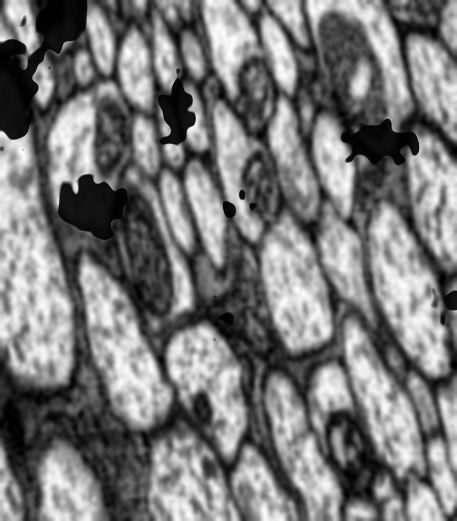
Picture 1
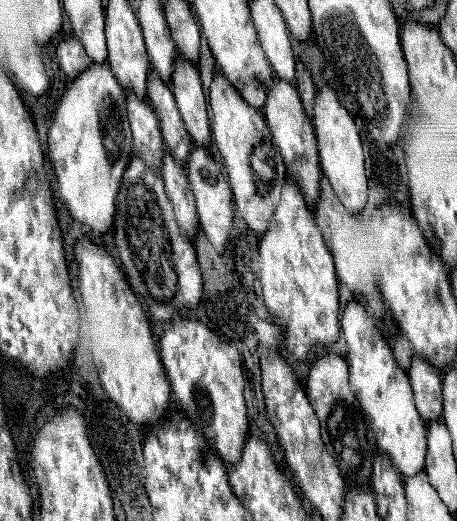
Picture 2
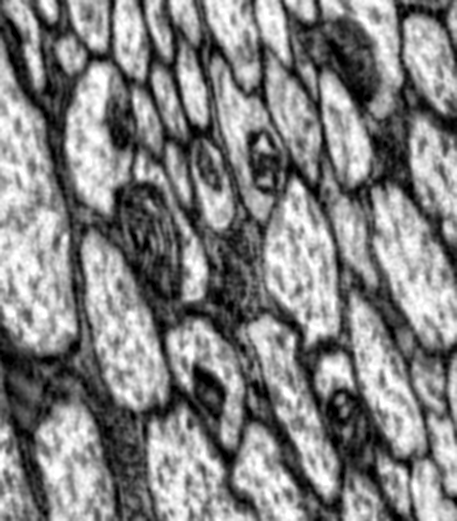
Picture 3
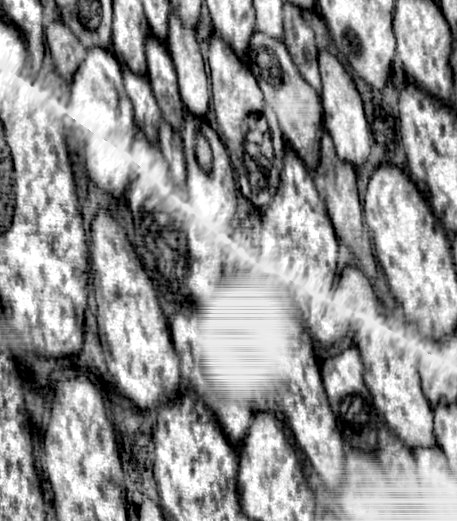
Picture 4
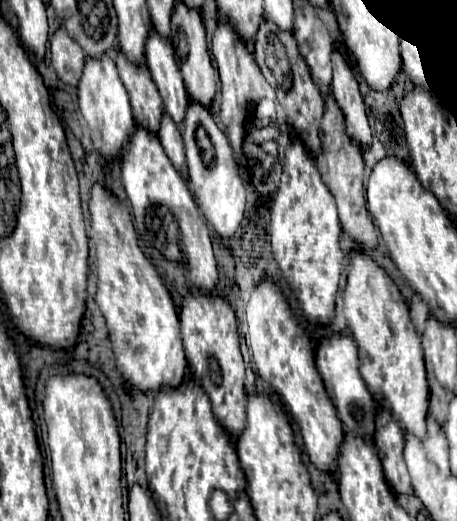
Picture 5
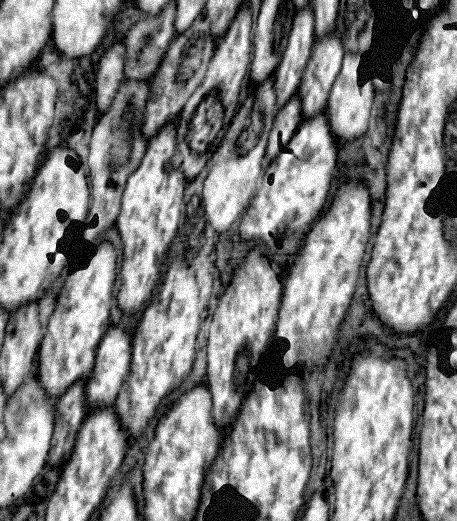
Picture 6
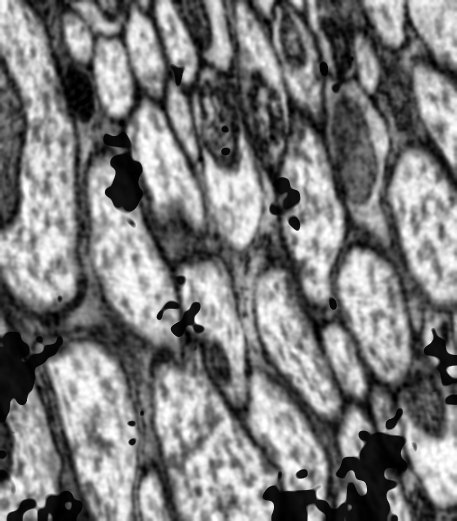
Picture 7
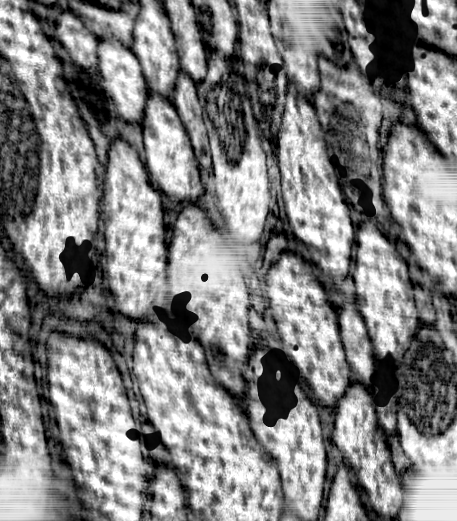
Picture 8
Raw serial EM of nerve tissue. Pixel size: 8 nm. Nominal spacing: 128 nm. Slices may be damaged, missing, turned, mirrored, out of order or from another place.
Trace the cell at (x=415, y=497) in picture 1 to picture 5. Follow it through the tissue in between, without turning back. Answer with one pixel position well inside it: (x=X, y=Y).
(x=441, y=493)

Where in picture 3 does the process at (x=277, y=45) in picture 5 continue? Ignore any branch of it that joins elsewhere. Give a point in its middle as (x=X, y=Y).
(x=297, y=119)

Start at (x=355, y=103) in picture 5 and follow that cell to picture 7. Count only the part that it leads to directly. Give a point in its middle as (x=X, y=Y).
(x=369, y=68)

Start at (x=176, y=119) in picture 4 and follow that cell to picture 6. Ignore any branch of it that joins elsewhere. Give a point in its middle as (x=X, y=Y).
(x=288, y=74)

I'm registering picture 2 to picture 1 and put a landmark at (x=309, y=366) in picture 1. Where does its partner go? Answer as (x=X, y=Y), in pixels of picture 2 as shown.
(x=308, y=370)

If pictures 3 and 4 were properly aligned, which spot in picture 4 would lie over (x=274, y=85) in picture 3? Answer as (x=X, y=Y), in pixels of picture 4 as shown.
(x=269, y=82)

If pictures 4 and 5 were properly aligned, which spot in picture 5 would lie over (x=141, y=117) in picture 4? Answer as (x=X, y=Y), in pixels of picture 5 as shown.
(x=140, y=120)

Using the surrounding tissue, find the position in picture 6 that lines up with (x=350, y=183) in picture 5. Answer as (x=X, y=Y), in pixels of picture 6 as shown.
(x=111, y=182)

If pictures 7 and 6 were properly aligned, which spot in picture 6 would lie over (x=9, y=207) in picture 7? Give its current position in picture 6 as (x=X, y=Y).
(x=446, y=224)

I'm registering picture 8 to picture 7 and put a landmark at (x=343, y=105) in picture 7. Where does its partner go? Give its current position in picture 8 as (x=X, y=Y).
(x=335, y=98)

